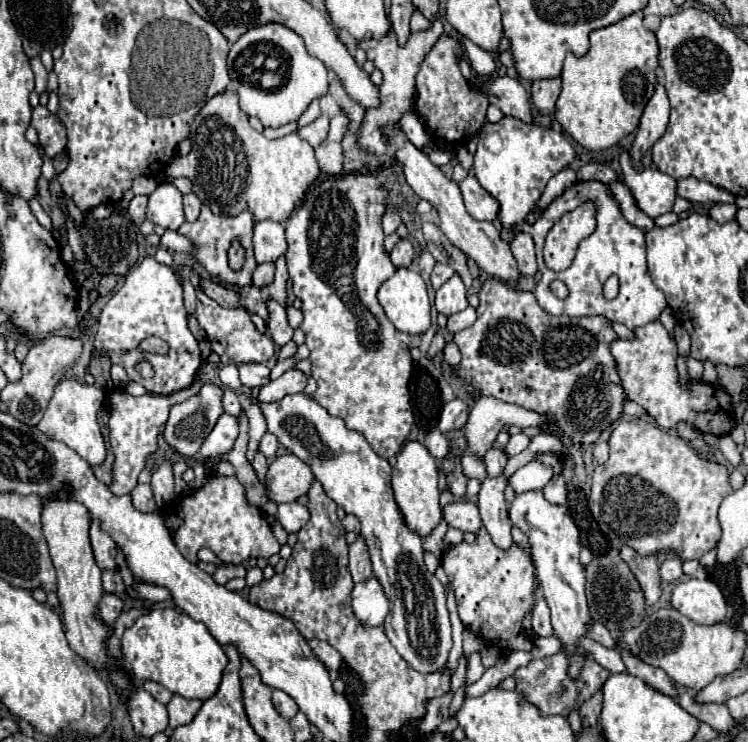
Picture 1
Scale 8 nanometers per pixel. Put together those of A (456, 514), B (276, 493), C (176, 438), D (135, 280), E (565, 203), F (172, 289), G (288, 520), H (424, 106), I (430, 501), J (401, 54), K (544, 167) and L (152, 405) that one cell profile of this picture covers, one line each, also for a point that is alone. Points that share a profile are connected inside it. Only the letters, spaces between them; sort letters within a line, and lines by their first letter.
A
B
C
D F
E
G
H
I
J
K
L

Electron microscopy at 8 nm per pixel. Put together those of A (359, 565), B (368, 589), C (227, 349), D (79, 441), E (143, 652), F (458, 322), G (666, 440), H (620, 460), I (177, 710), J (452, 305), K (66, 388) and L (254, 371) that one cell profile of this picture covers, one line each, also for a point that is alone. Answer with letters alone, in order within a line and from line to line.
A
B
C
D K
E
F
G H
I
J
L

